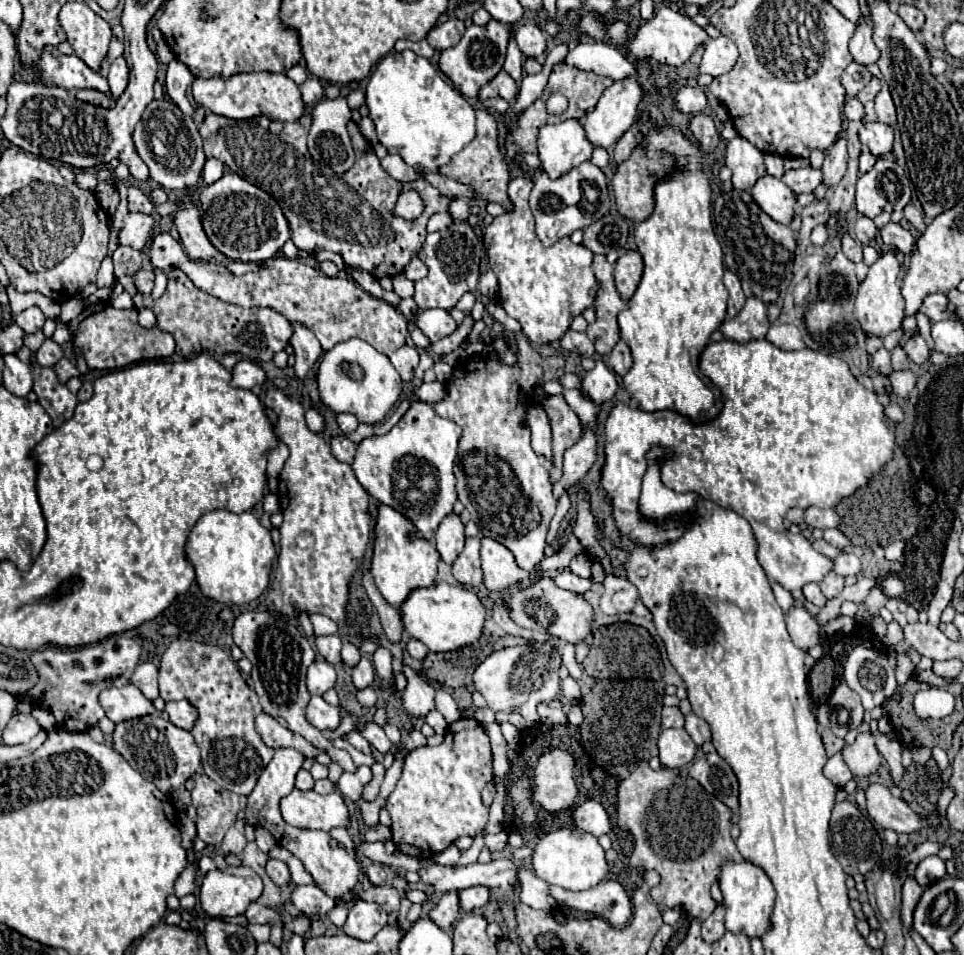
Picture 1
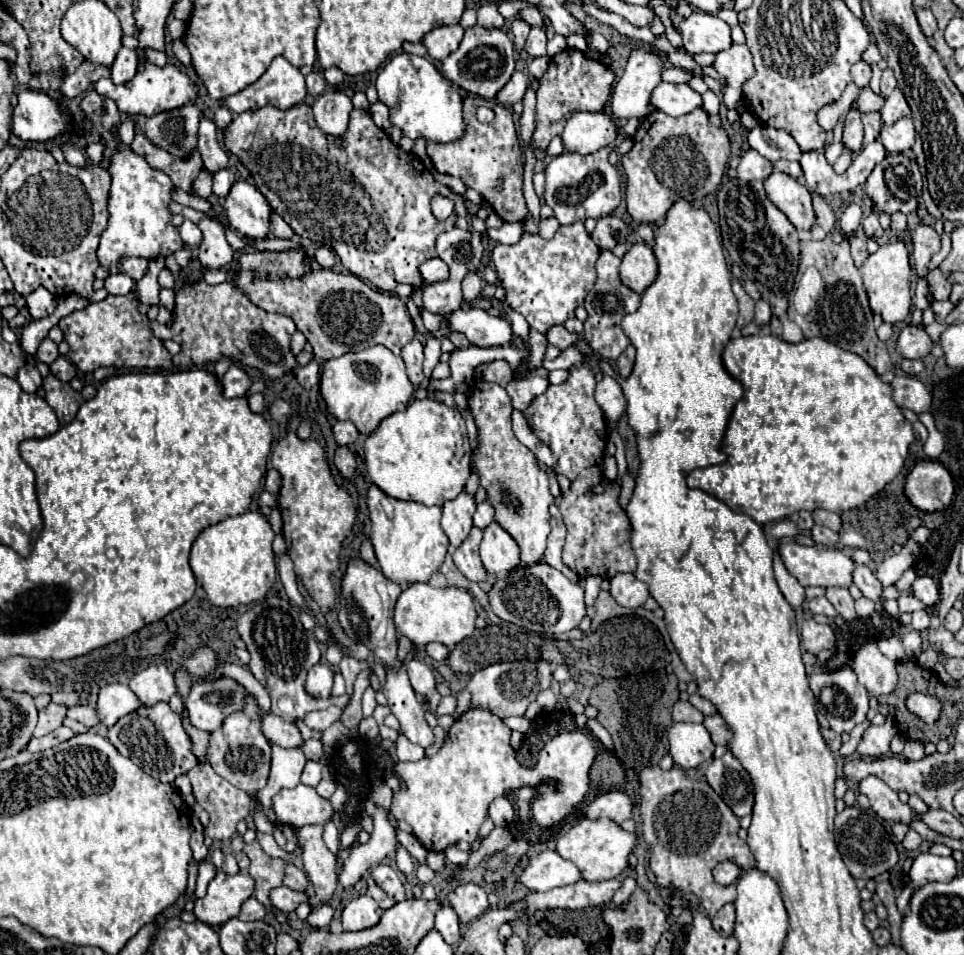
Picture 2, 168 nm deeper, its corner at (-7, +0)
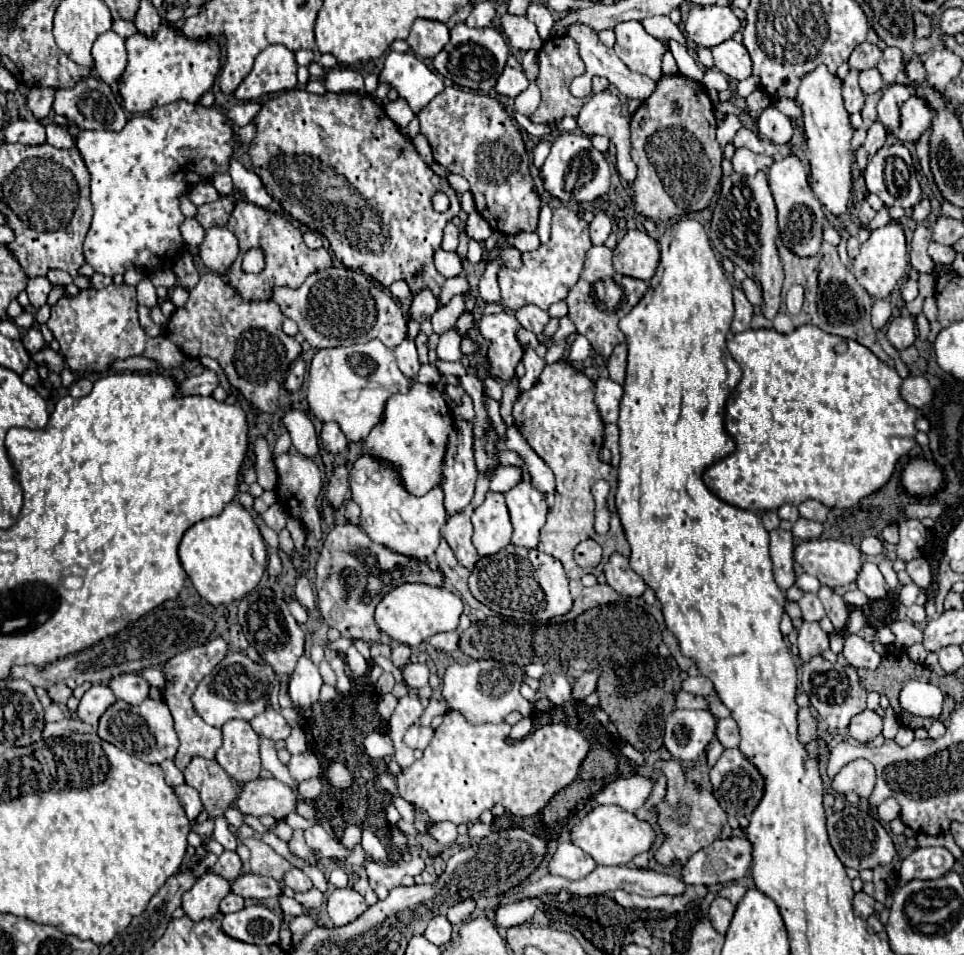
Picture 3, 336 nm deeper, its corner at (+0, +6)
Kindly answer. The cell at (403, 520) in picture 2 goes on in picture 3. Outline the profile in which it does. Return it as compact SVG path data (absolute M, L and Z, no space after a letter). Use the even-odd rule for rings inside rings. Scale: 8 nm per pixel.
M363 453L349 471L349 485L353 501L361 507L359 525L375 543L383 543L401 555L417 559L429 559L435 553L441 541L439 531L447 521L441 483L421 497L409 495L409 491L401 487L401 477L393 471L393 467L389 467L389 463L381 463L381 459L373 459L373 455Z

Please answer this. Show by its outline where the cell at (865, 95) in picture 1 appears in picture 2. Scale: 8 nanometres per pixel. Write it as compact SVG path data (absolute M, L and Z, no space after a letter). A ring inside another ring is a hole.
M886 69L886 71L882 73L882 81L880 81L880 91L882 91L882 95L888 97L888 95L894 91L894 87L896 87L894 73L892 73L890 69Z

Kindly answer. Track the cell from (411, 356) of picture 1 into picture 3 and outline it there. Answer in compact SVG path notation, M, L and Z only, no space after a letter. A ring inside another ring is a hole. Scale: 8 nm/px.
M405 339L399 347L395 347L395 357L397 357L397 365L399 369L409 377L413 379L419 371L419 359L417 359L417 349L415 349L415 343Z

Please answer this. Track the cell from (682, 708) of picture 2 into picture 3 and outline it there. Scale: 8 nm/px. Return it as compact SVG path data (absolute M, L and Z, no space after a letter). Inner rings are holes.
M679 691L677 693L675 707L677 709L709 709L709 703L701 695L693 695L693 693L687 693L687 691Z

